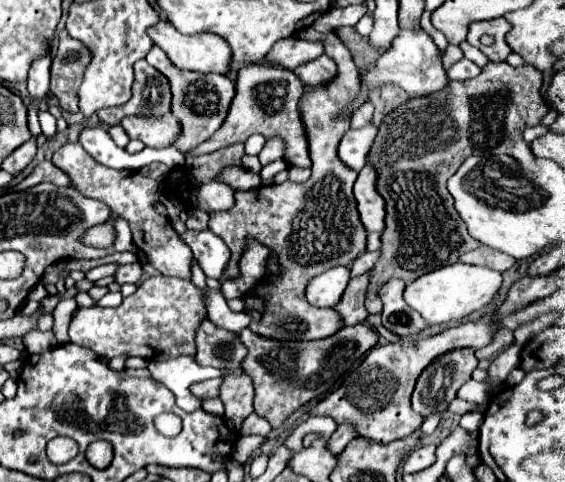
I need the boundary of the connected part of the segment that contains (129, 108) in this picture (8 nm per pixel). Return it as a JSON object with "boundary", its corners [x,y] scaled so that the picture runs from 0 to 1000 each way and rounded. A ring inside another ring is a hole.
{"boundary":[[[260,127],[239,131],[235,197],[214,222],[189,222],[172,230],[175,247],[189,259],[214,255],[218,243],[232,239],[296,239],[303,234],[303,189],[299,168]]]}

